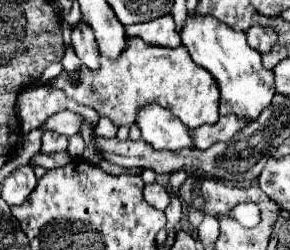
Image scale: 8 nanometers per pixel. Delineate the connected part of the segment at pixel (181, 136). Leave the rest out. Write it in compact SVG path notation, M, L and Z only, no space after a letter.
M147 104L145 108L139 108L135 124L139 126L143 140L155 150L181 150L193 146L189 128L181 124L173 112L161 108L159 104Z

